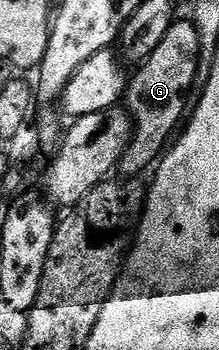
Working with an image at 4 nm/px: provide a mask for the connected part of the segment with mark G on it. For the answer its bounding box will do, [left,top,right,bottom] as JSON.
[118,19,202,178]

